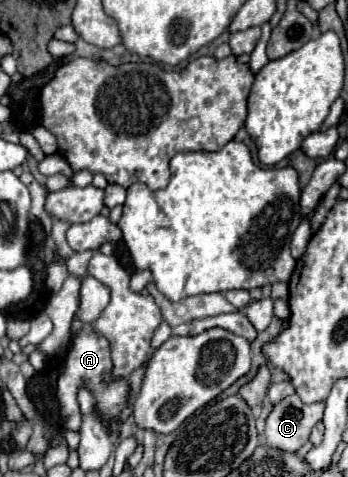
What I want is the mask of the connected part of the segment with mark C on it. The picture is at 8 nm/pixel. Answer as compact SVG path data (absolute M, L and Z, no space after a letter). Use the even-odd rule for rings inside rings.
M298 394L286 396L282 402L274 404L266 418L264 446L282 452L296 452L310 436L316 422L322 420L324 402L306 404Z

